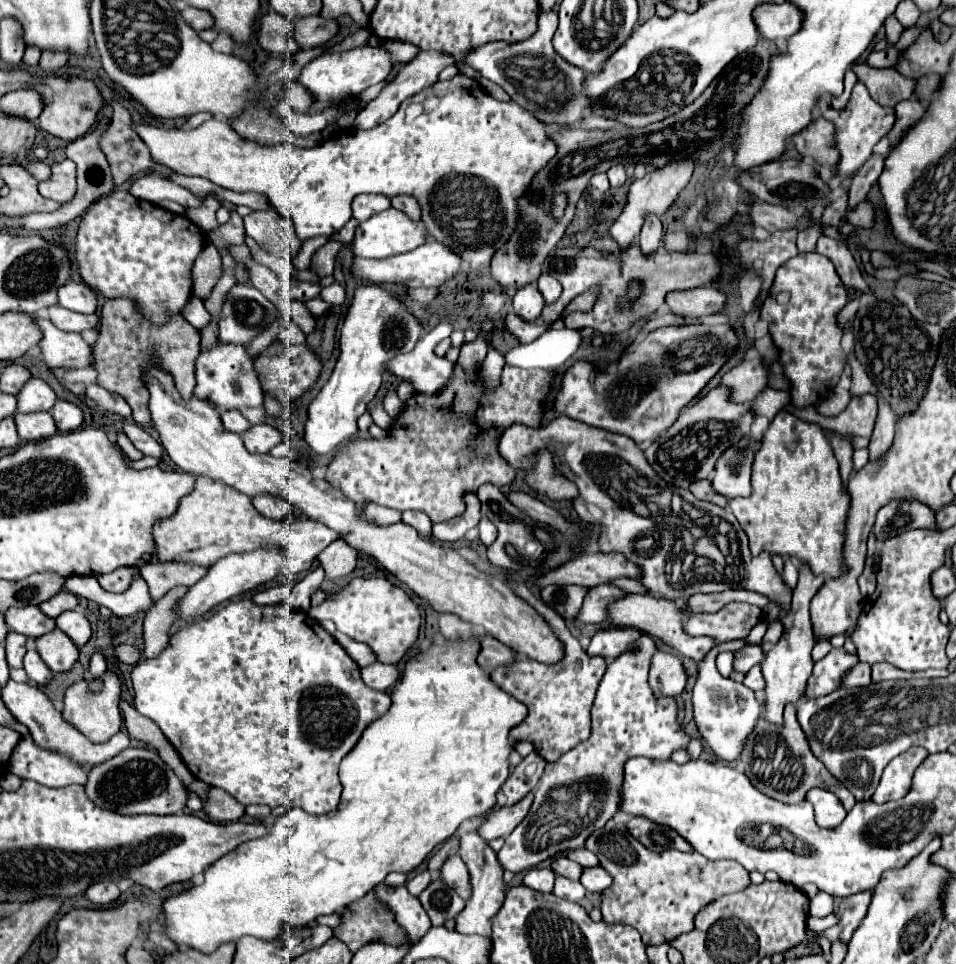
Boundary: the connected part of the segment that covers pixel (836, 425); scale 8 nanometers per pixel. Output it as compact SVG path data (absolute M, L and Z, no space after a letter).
M865 394L859 398L851 398L849 406L839 416L821 416L815 406L797 408L797 418L805 422L815 422L823 430L835 430L841 434L855 434L855 436L871 436L877 416L877 398L873 394Z

